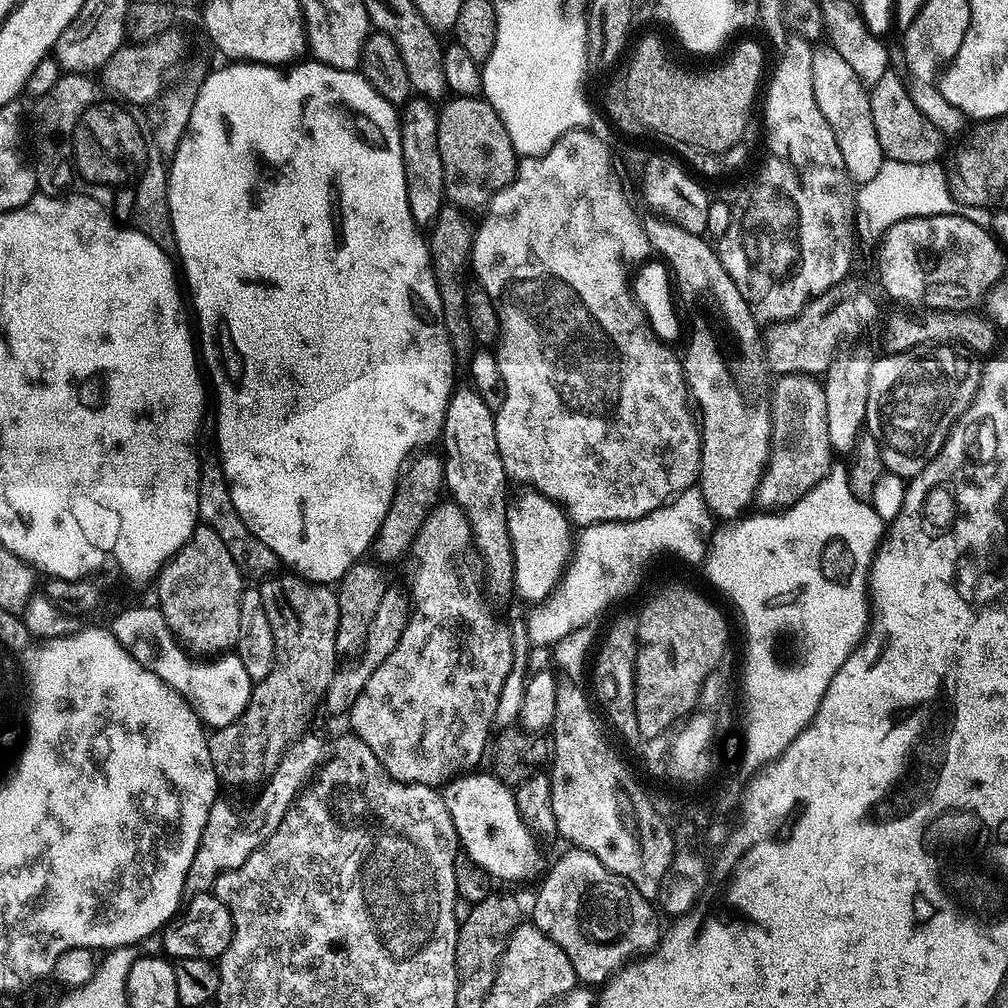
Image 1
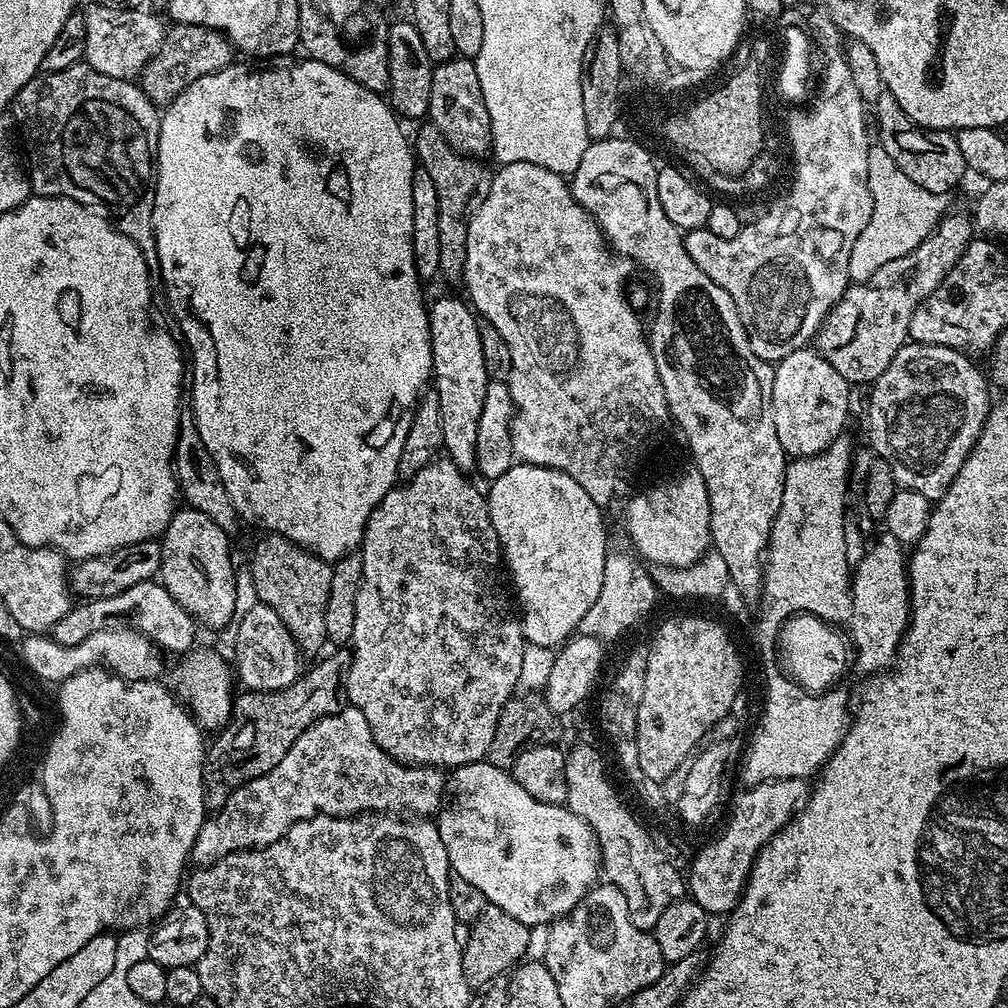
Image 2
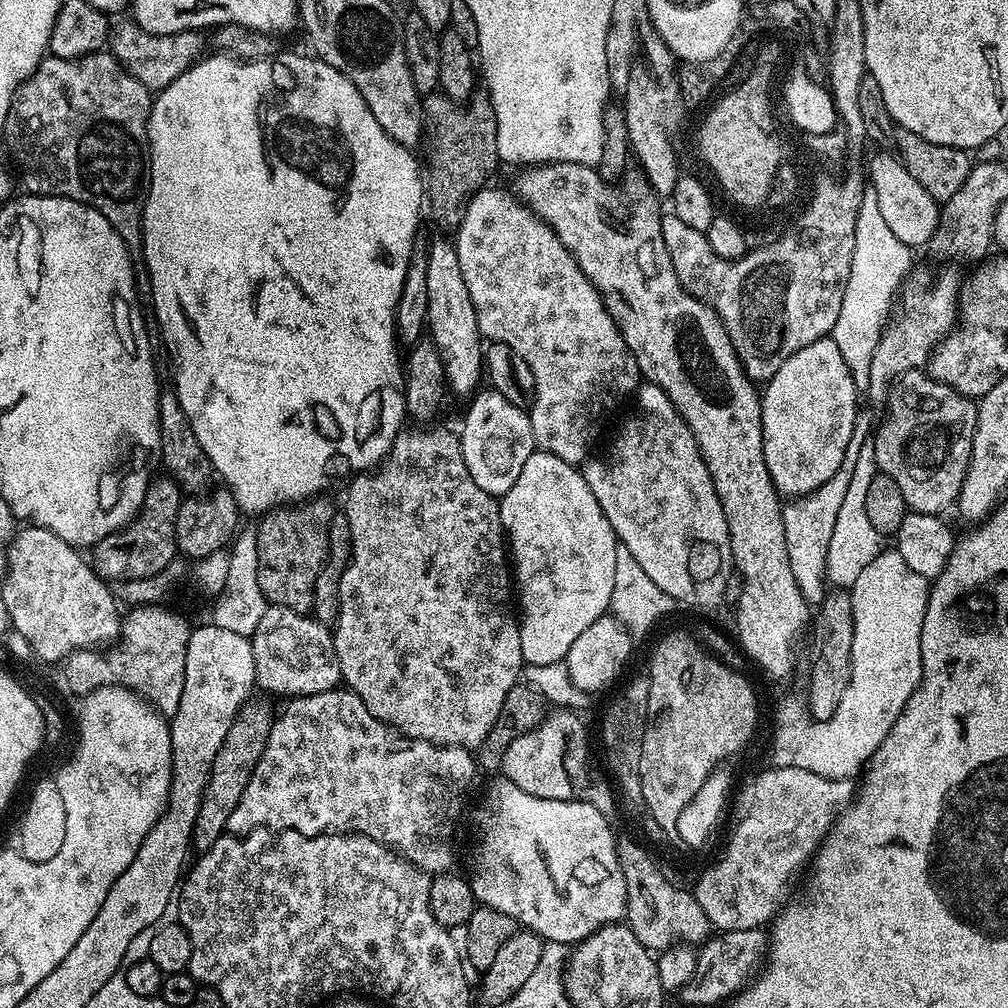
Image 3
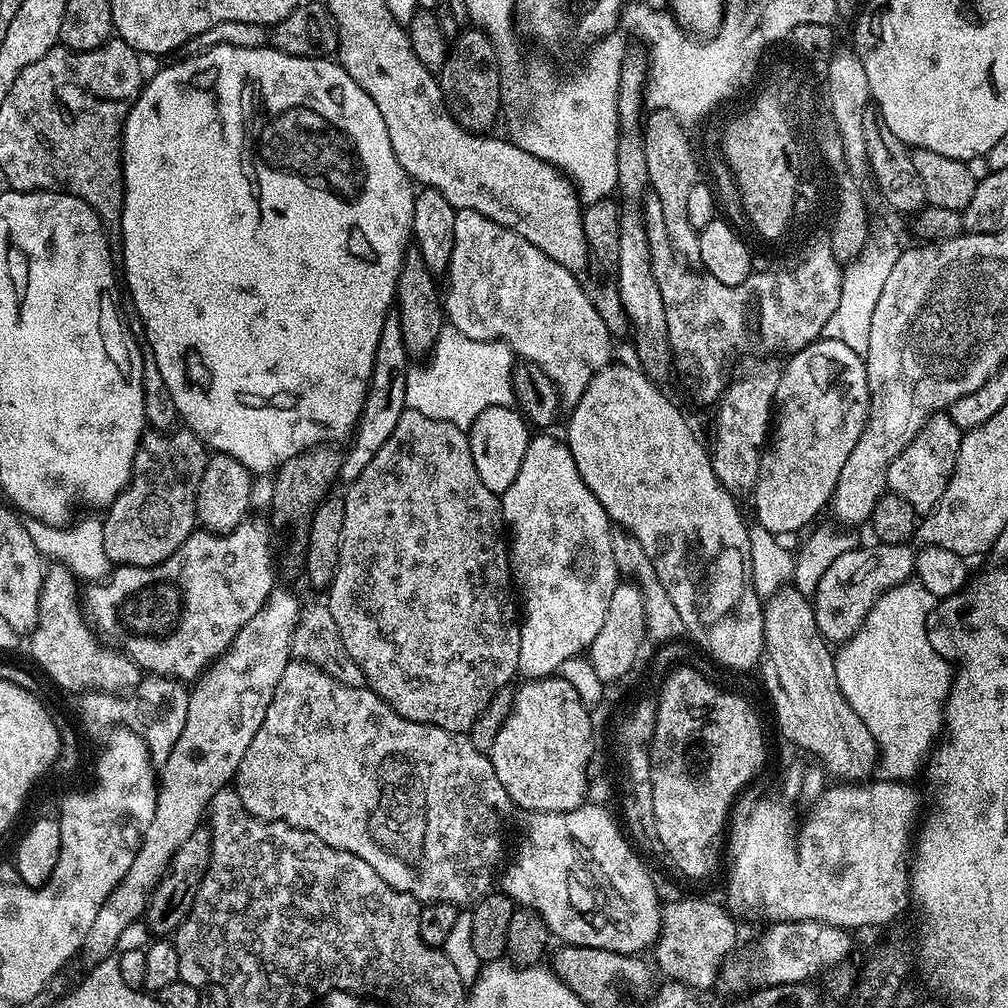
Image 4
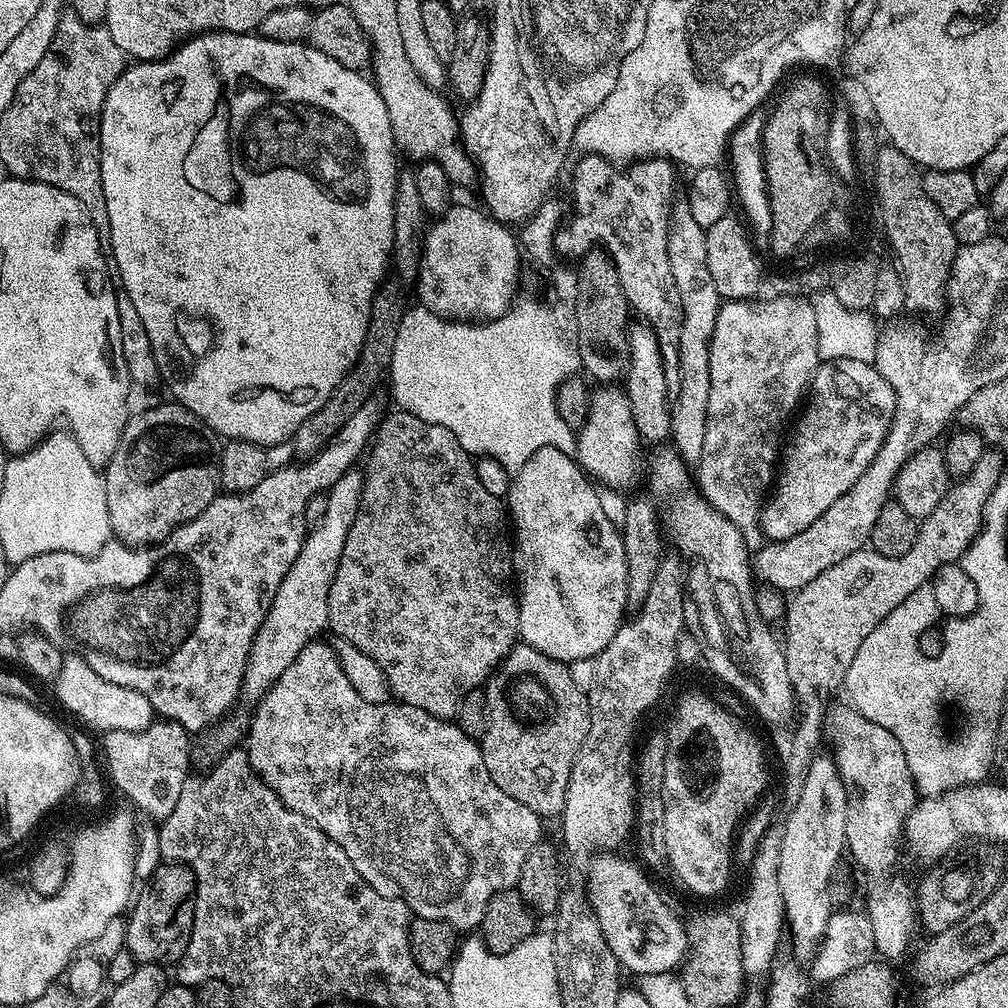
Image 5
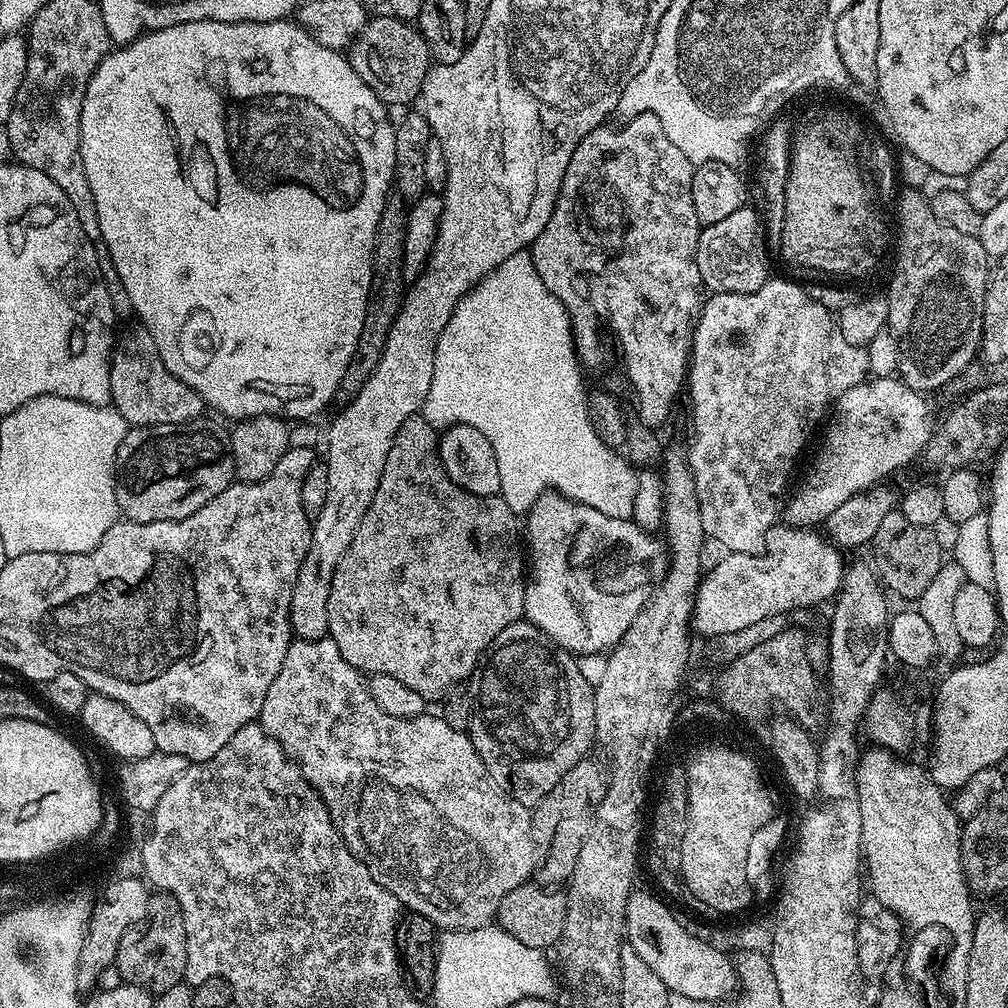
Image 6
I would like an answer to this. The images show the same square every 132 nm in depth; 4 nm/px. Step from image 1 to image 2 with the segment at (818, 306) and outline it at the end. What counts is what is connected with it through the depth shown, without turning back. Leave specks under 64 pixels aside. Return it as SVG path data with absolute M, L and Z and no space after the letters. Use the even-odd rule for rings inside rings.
M949 211L910 254L902 254L902 258L878 266L866 281L849 283L814 337L816 351L848 380L849 385L875 384L882 370L894 362L894 354L898 354L903 344L909 343L908 331L914 310L945 283L948 273L956 267L973 238L973 221L960 212Z

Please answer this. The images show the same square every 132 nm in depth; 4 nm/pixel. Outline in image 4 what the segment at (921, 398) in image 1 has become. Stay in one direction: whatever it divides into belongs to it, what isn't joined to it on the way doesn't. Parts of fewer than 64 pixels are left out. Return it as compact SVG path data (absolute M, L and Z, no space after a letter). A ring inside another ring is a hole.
M947 414L934 415L922 426L922 430L918 430L910 446L906 446L906 450L902 450L902 454L890 462L889 489L906 498L917 514L931 512L942 498L950 482L950 474L954 474L961 435L962 429Z

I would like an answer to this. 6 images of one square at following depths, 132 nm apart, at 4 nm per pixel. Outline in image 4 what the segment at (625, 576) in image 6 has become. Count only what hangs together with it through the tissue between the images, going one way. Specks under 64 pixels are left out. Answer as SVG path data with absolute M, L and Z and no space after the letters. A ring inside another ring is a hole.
M536 434L526 446L526 458L518 466L518 478L510 482L510 490L500 496L500 511L510 533L510 563L515 587L522 601L520 620L520 649L518 672L524 678L543 678L559 673L567 659L587 653L594 642L602 622L606 619L606 606L614 594L618 573L610 538L614 527L608 519L602 502L582 482L578 466L570 454L567 443L552 434Z

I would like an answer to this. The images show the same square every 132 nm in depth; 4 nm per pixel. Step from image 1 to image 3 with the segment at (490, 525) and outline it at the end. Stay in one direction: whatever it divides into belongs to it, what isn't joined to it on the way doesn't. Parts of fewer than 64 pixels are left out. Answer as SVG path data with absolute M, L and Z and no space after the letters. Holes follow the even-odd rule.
M433 239L428 245L426 302L428 303L426 332L438 346L438 354L444 363L447 391L451 395L453 392L456 396L464 396L463 398L471 397L482 384L485 345L482 343L480 327L474 314L474 302L470 302L470 289L466 286L466 278L462 278L458 250L451 239Z

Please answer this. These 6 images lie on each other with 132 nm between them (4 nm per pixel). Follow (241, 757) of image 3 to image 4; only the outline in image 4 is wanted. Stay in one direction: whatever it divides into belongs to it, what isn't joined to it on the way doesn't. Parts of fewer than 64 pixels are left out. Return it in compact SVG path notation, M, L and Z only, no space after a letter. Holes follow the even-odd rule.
M201 824L178 846L178 850L168 863L168 869L164 876L152 889L148 898L148 907L144 909L143 919L148 925L148 931L153 937L171 937L182 926L182 922L190 914L194 906L194 898L202 886L202 878L206 878L206 870L210 866L210 854L212 853L212 832L207 825Z

